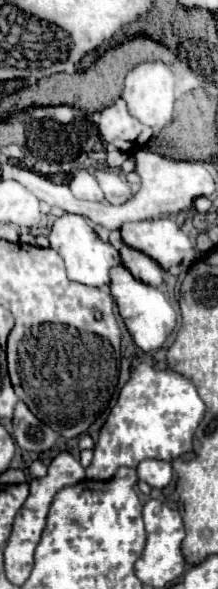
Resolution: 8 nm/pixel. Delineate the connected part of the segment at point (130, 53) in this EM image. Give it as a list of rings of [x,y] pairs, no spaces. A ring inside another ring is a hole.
[[[137,36],[133,40],[127,40],[125,44],[107,50],[89,70],[85,72],[77,72],[77,74],[55,74],[49,78],[41,78],[35,88],[27,86],[23,90],[17,92],[17,110],[21,108],[31,108],[31,106],[57,106],[57,104],[69,104],[87,112],[101,112],[103,108],[111,106],[123,90],[123,80],[127,76],[129,70],[133,70],[135,66],[143,64],[143,62],[165,62],[165,64],[173,64],[175,62],[175,54],[157,44],[151,38],[145,36]]]

